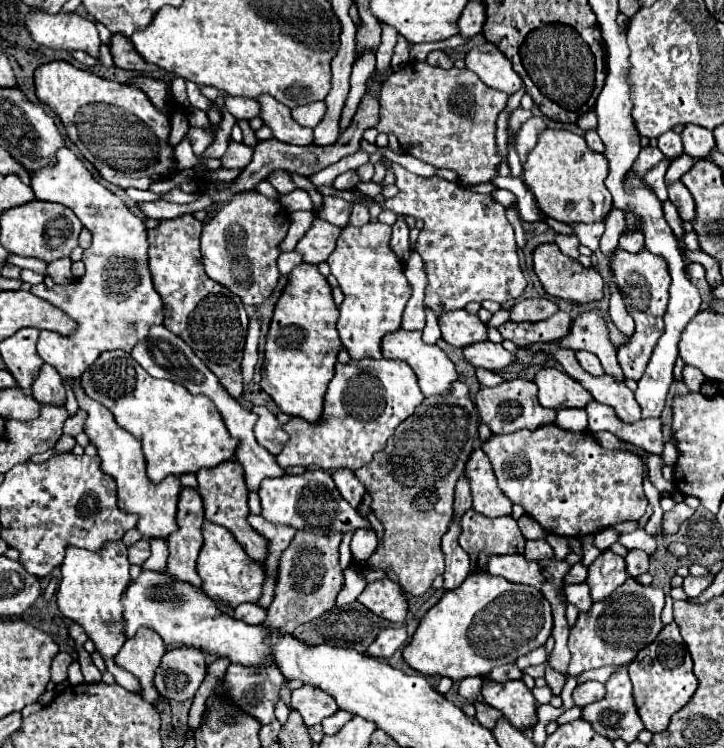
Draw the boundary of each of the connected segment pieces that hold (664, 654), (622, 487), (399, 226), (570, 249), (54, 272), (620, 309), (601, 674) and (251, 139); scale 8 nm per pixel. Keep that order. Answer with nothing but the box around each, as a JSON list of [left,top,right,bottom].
[[628,622,698,732],[482,424,646,538],[390,214,412,262],[556,232,580,260],[46,258,72,284],[610,280,634,336],[578,666,616,684],[237,120,258,149]]

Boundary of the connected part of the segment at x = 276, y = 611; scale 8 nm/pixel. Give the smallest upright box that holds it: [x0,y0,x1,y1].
[266,532,344,634]

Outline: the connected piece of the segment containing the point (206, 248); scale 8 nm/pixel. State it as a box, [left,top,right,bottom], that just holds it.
[202,192,290,306]

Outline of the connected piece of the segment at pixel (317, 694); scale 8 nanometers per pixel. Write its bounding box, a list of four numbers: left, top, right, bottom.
[290,686,338,728]

